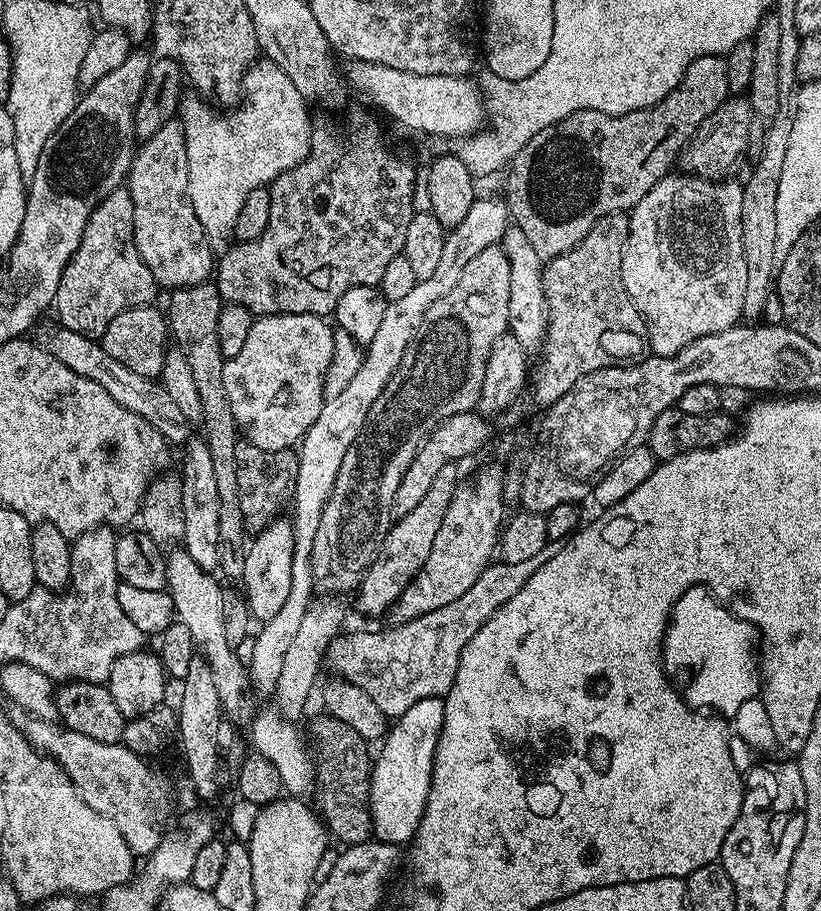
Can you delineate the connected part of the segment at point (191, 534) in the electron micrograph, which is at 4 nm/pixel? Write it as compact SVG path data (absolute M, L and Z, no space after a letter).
M203 438L189 439L188 453L184 456L184 473L178 476L182 490L182 514L186 518L186 530L182 541L183 551L198 562L203 572L212 574L220 566L220 542L218 540L218 478L210 459L210 446Z

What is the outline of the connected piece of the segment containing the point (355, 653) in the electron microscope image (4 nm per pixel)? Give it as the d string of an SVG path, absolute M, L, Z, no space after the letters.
M549 546L538 550L534 558L526 558L526 562L514 562L506 564L503 562L493 562L482 570L478 582L462 594L462 598L457 598L454 602L442 606L442 610L430 610L430 614L422 614L422 618L414 618L405 624L385 627L385 632L352 632L337 636L329 645L326 655L326 664L333 668L335 675L342 680L348 680L358 690L366 690L370 698L378 705L378 710L382 710L388 718L395 718L406 714L414 702L422 702L422 698L441 698L448 695L450 686L454 682L454 674L458 670L458 662L462 658L462 650L466 650L466 642L478 634L478 630L487 622L489 618L526 582L530 579L530 574L538 570L539 566L544 566L554 558L556 548Z

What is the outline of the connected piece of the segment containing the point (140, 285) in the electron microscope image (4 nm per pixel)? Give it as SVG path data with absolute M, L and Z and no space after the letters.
M127 187L115 188L90 214L82 242L70 258L58 282L54 301L55 319L78 334L99 341L106 334L106 326L127 308L137 308L155 301L158 285L154 274L142 262L134 238L134 198Z

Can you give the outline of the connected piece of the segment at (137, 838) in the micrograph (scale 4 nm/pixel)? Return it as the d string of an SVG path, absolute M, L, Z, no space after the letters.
M32 717L25 721L20 729L32 748L59 762L80 797L91 809L115 822L135 855L151 855L163 837L162 824L170 810L170 790L147 765L149 763L123 743L97 742L86 734L65 729L55 721Z

